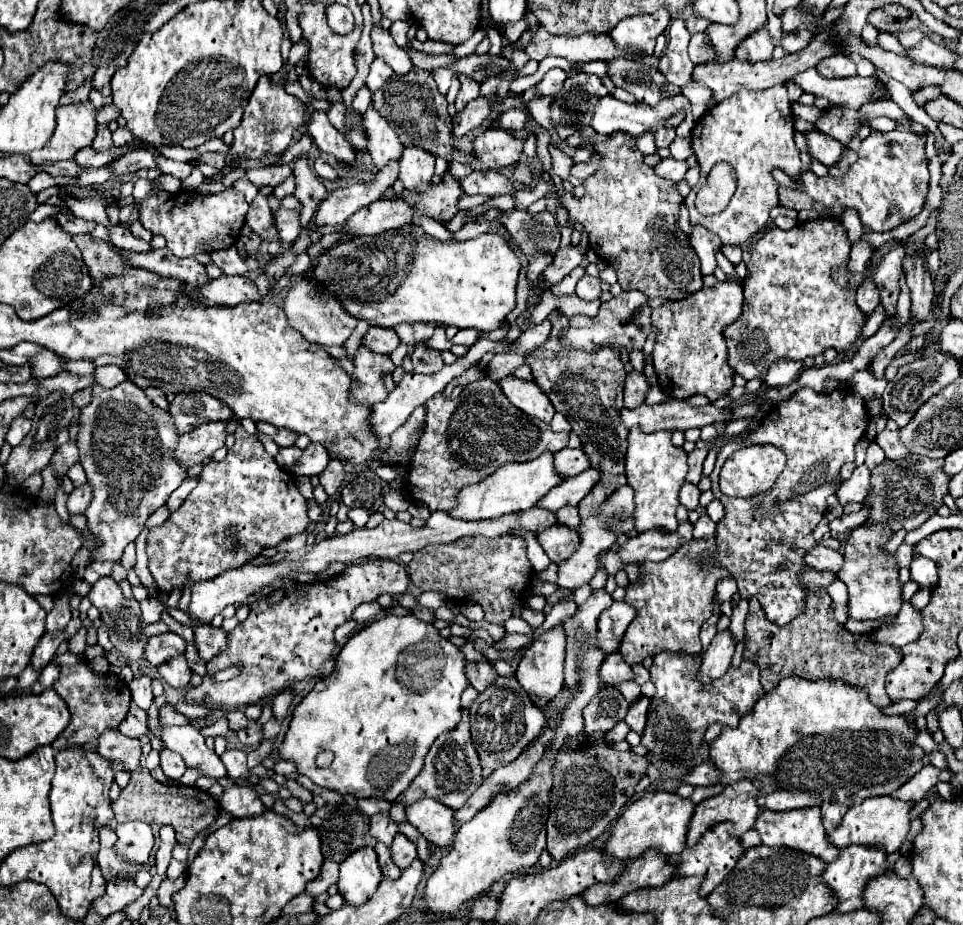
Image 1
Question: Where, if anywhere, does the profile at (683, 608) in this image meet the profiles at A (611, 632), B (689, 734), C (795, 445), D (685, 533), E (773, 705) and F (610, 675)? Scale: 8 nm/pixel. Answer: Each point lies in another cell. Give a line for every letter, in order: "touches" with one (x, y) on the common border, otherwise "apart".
A: touches (630, 623)
B: touches (665, 651)
C: touches (725, 568)
D: touches (666, 557)
E: apart
F: touches (623, 659)

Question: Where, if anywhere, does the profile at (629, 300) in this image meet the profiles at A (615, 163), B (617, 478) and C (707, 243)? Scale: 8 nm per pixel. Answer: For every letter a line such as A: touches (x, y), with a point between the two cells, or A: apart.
A: touches (639, 291)
B: touches (579, 348)
C: apart

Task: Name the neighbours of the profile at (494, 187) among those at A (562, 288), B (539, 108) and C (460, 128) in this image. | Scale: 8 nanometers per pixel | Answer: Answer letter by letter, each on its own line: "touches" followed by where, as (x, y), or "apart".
A: apart
B: apart
C: apart

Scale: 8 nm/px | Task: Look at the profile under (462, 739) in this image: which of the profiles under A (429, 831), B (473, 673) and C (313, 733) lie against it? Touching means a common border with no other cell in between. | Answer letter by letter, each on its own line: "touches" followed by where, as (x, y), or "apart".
A: touches (435, 799)
B: apart
C: touches (425, 756)

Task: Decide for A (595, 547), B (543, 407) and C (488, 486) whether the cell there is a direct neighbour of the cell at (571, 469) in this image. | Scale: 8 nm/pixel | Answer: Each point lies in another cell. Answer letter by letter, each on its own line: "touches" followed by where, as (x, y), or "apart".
A: apart
B: apart
C: touches (555, 467)

